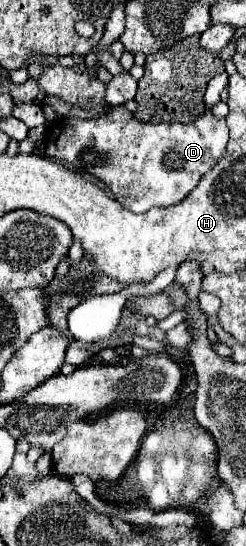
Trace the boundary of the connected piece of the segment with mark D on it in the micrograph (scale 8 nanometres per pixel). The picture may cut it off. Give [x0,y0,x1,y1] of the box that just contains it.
[45,104,229,212]

